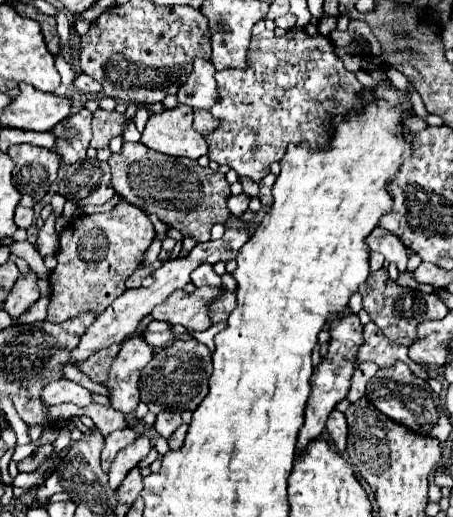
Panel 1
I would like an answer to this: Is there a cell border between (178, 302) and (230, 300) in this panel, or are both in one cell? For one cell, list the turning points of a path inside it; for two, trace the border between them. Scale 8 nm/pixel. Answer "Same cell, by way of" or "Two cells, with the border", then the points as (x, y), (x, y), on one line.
Two cells, with the border (211, 325), (211, 319), (208, 315), (207, 304), (209, 304), (209, 302), (213, 300), (213, 296), (217, 296), (217, 294), (219, 294), (220, 289)

